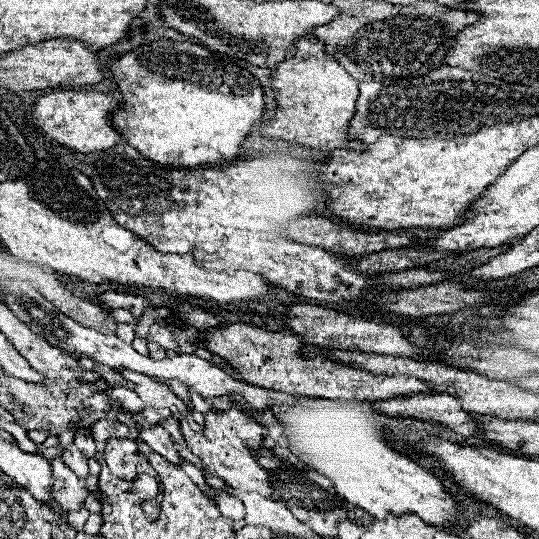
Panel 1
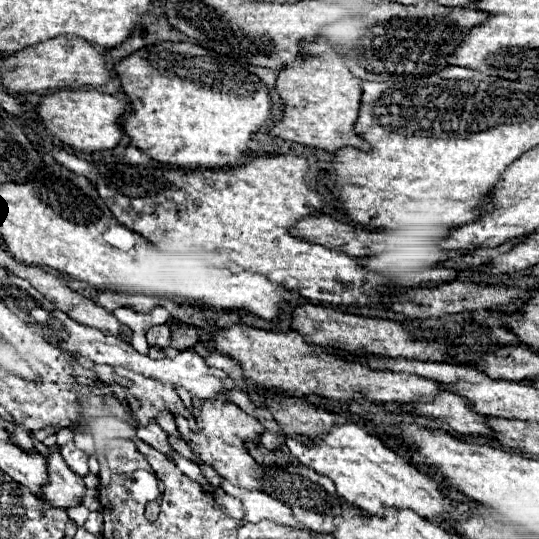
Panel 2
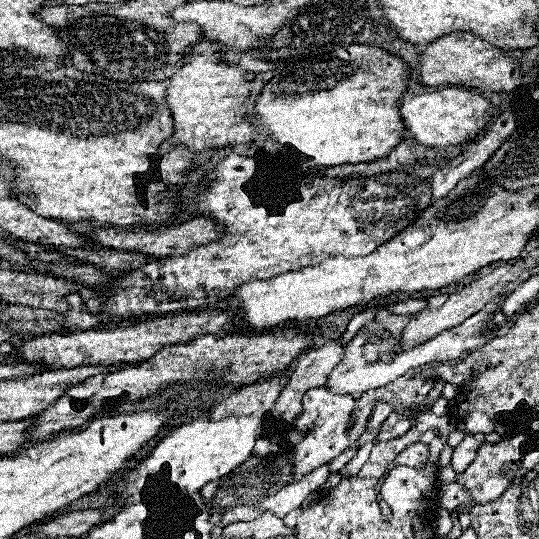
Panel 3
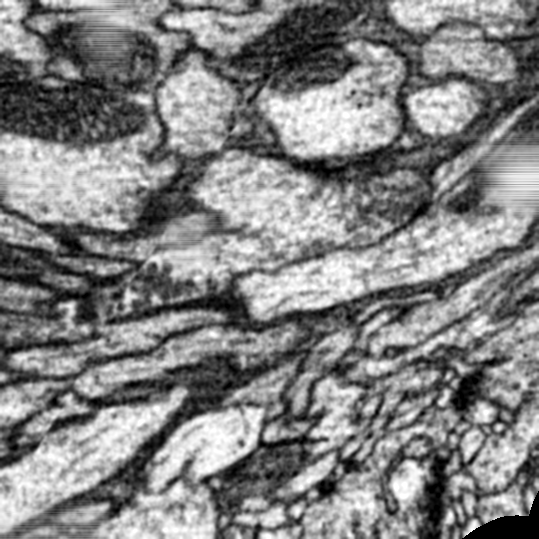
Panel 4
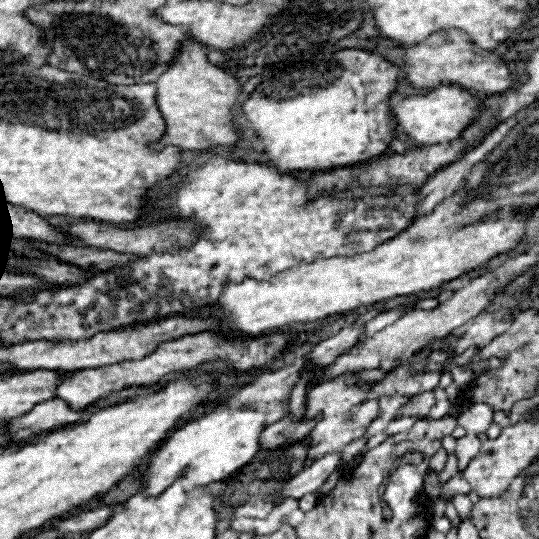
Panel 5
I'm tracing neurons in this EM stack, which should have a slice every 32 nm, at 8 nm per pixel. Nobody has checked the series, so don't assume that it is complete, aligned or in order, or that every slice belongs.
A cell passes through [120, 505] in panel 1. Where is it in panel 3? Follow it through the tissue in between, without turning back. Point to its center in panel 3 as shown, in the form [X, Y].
[343, 536]

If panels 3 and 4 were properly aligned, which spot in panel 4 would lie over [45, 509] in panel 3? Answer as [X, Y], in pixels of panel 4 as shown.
[50, 501]

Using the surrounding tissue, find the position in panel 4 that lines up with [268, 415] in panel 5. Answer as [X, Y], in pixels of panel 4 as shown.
[273, 407]

